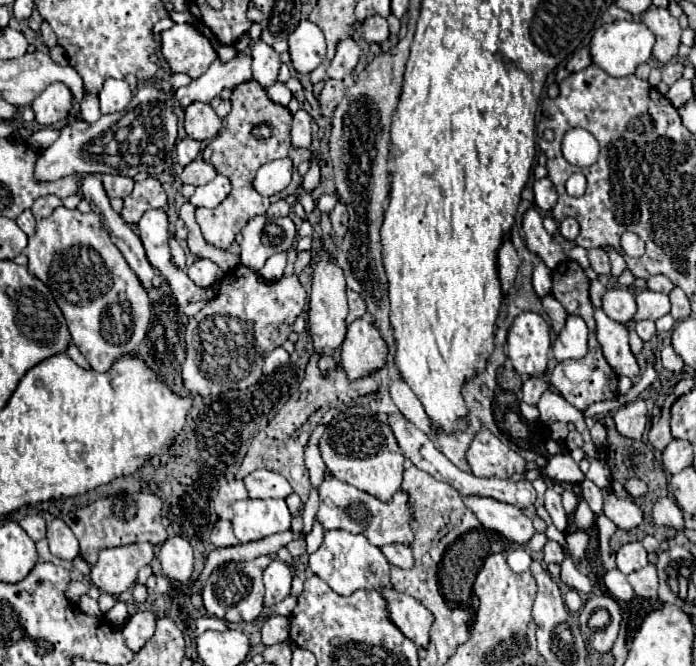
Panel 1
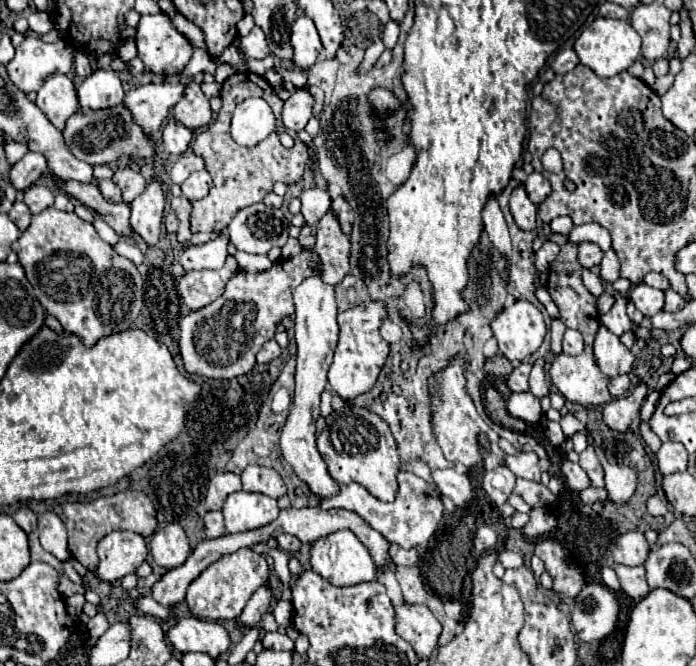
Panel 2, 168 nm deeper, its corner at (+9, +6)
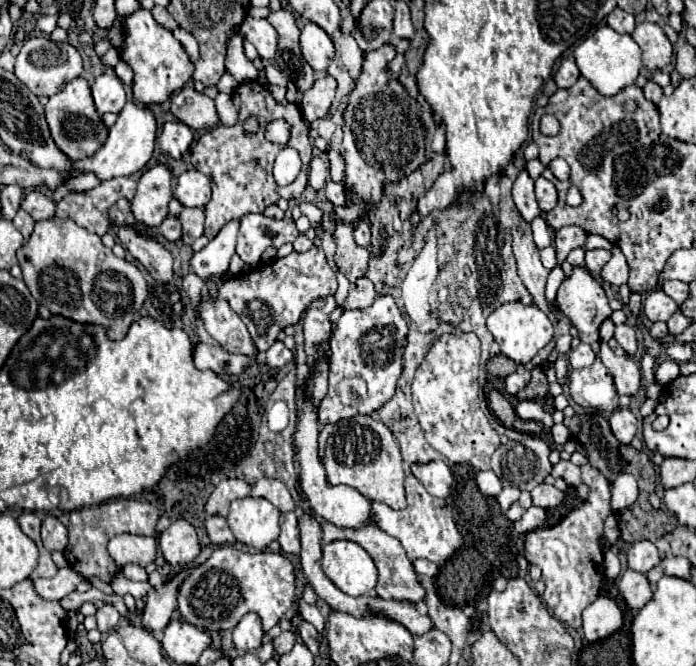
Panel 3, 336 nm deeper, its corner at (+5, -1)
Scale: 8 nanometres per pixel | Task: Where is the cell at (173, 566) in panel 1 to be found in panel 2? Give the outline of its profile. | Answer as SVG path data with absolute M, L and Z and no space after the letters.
M170 522L164 528L156 530L150 538L150 552L154 562L164 568L176 568L184 564L190 554L190 542L184 528L178 522Z

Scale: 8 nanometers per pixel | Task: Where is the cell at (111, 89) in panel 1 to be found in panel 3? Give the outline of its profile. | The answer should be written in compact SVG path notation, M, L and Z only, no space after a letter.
M102 73L92 83L92 97L96 111L102 113L120 113L126 105L126 93L122 81L114 73Z

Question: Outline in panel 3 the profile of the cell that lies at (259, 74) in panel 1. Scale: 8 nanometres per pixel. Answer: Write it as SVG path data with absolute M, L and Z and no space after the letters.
M246 17L246 23L242 23L242 33L258 49L258 55L262 59L268 61L268 59L274 57L278 35L276 35L274 27L266 19Z

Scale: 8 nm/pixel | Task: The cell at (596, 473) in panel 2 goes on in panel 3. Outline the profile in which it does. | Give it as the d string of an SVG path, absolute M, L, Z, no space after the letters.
M590 463L582 467L582 481L590 487L588 499L572 509L558 525L530 531L524 539L524 555L528 563L542 569L542 581L546 583L542 599L554 611L556 619L568 623L574 629L582 625L582 609L594 603L600 593L600 583L604 577L604 557L600 551L602 523L612 513L612 483Z

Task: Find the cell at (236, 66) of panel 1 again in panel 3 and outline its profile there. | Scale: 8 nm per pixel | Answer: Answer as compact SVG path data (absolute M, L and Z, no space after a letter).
M130 101L126 103L126 107L120 111L118 121L110 127L106 145L92 157L78 161L78 167L82 167L82 171L86 173L96 173L102 181L112 179L112 177L120 177L120 175L134 175L138 173L152 157L154 151L154 141L156 141L156 115L148 105Z

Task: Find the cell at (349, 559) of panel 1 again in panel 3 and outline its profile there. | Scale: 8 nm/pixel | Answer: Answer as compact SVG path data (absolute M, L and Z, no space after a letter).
M332 541L324 545L322 569L340 591L352 597L372 591L378 577L372 557L354 541Z

